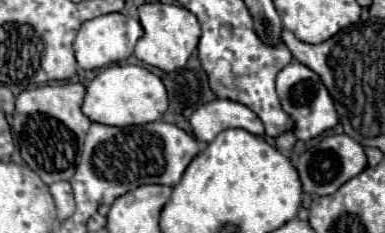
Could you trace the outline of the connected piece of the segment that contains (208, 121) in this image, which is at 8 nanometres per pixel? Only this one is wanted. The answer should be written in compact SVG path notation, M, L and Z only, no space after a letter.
M215 99L201 105L191 115L191 127L195 137L203 143L211 143L217 133L233 127L245 129L253 135L263 135L261 119L249 107L231 99Z

